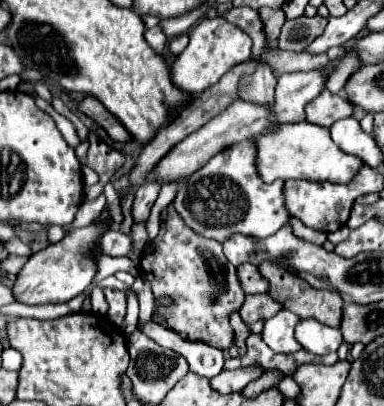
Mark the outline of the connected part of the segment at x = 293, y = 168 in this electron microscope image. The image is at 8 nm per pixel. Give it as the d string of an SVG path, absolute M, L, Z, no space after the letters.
M312 122L298 124L280 124L274 134L260 134L256 140L258 146L258 172L266 182L276 178L288 180L316 180L316 182L338 182L348 184L356 172L360 172L366 162L358 156L342 152L330 138L330 130L316 126Z

